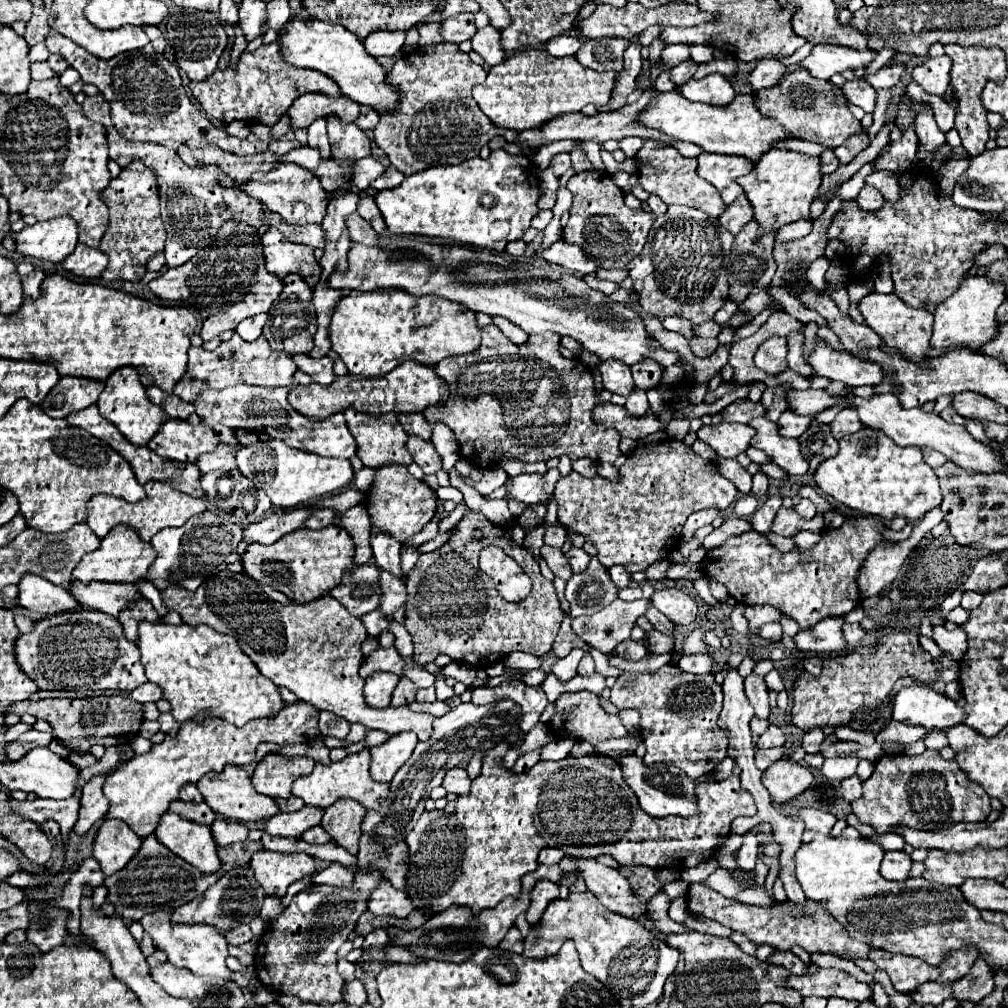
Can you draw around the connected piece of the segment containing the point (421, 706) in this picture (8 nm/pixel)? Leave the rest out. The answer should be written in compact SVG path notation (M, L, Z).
M412 701L412 705L408 705L412 711L424 711L430 713L432 717L442 717L444 713L450 711L450 703L448 701L434 701L434 703L420 703L420 701Z

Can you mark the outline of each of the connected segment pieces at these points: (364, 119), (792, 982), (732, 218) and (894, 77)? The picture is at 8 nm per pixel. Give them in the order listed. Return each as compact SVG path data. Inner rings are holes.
M360 105L360 115L358 115L358 119L356 119L354 123L356 123L362 131L370 133L370 131L378 125L378 121L380 121L378 111L374 111L374 109L368 107L368 105Z
M818 969L816 973L808 975L790 975L786 981L788 987L796 989L802 997L816 995L816 997L842 997L856 1003L872 1001L872 989L868 983L856 981L852 975L840 969Z
M740 195L734 203L730 203L726 211L718 217L720 225L724 225L732 235L738 235L750 219L752 219L752 207L744 195Z
M892 57L878 73L874 75L868 75L866 81L878 91L878 89L892 89L894 85L900 83L900 77L906 69L906 63L898 63L896 57Z

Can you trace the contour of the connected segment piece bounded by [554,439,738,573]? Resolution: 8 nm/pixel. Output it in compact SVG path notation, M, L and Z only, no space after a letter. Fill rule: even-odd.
M664 439L662 443L652 447L636 447L628 455L626 463L620 467L620 475L622 479L618 483L612 483L598 475L586 479L580 473L572 471L570 475L560 477L560 481L556 483L554 501L558 503L558 521L576 531L578 535L590 539L590 543L594 543L594 547L598 549L598 561L604 567L624 565L628 573L644 571L654 561L666 559L668 553L676 549L676 541L680 539L688 515L708 507L724 511L738 497L738 489L734 487L734 483L722 477L714 463L704 461L692 451L692 447L676 439Z

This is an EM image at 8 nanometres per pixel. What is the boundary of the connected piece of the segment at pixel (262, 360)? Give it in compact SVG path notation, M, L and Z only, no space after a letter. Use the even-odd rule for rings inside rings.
M238 333L230 341L224 341L214 351L204 349L190 349L188 351L188 371L176 383L174 393L182 401L194 401L204 389L224 389L236 383L248 385L262 385L262 387L282 387L294 383L296 363L292 361L290 353L278 353L270 349L270 343L260 337L256 341L244 341Z

